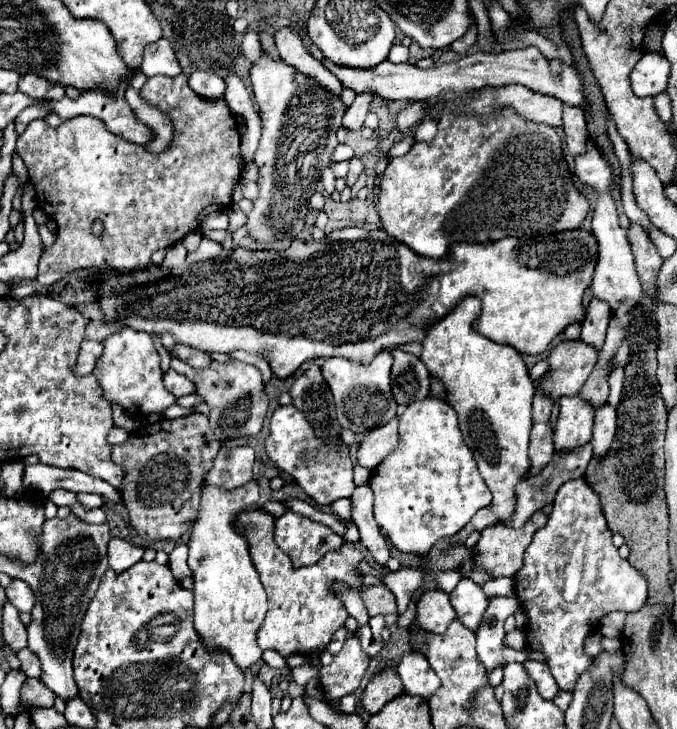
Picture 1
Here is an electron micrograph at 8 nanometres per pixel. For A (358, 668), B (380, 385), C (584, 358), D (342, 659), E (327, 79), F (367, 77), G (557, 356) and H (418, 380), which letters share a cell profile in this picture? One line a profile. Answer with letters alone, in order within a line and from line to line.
A D
B
C G
E
F
H

